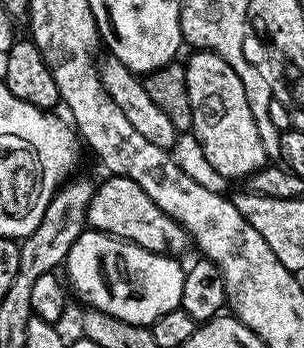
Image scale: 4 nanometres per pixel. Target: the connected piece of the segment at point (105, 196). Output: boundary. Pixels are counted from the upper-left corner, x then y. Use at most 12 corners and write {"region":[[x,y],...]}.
{"region":[[133,179],[99,181],[94,232],[178,258],[187,233]]}

